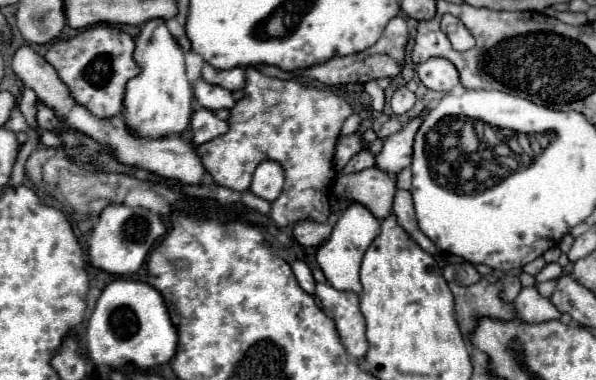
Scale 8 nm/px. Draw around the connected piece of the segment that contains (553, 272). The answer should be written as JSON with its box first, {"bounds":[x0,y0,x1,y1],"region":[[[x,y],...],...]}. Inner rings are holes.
{"bounds":[534,263,562,283],"region":[[[548,263],[534,279],[536,283],[542,283],[542,281],[548,281],[548,279],[558,279],[562,275],[562,267],[558,263]]]}

